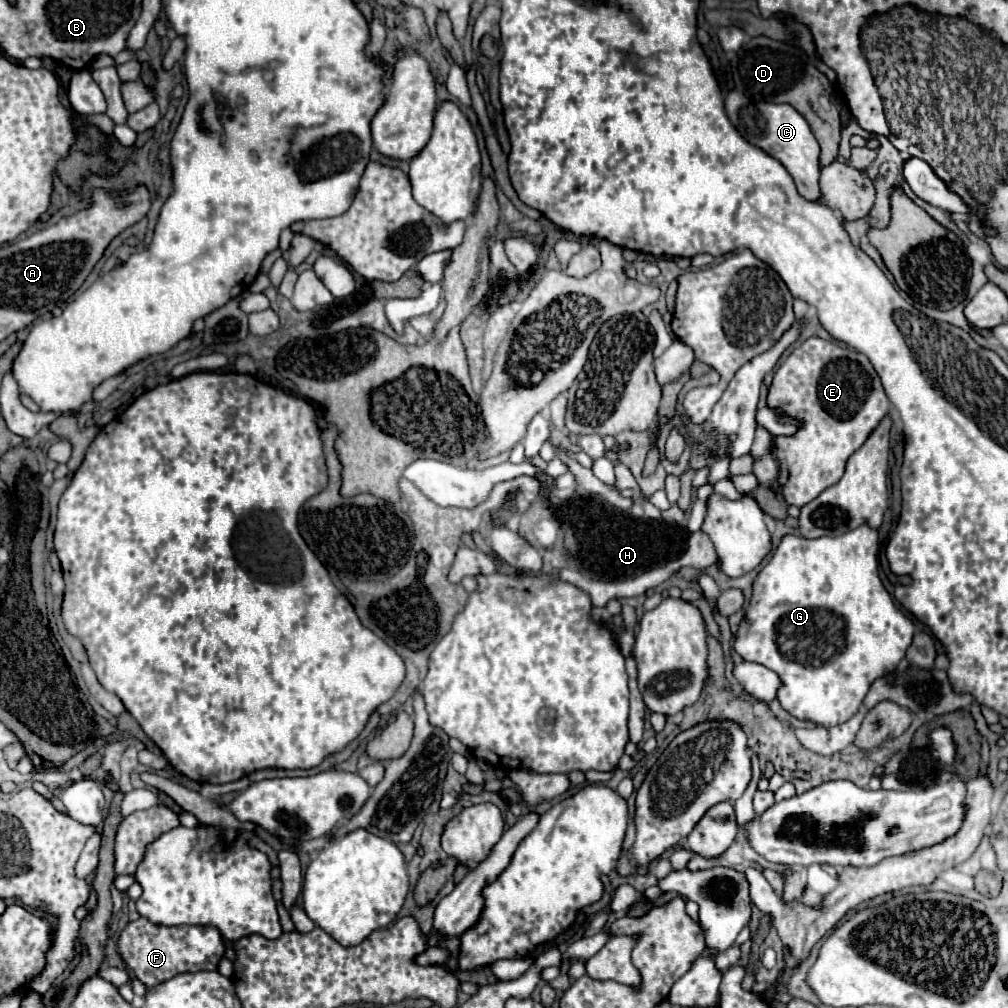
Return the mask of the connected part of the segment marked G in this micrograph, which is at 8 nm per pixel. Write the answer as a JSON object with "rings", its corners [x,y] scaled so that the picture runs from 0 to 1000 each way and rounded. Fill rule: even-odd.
{"rings":[[[852,522],[844,528],[838,528],[836,532],[814,532],[814,534],[809,534],[809,536],[801,536],[797,532],[779,532],[775,536],[775,540],[771,542],[769,550],[765,552],[765,556],[757,562],[757,565],[747,575],[745,597],[739,605],[737,617],[733,619],[727,643],[737,655],[747,655],[751,659],[761,661],[769,669],[773,669],[775,681],[771,685],[771,694],[785,710],[789,710],[793,714],[805,714],[805,716],[814,718],[814,720],[830,720],[830,718],[842,714],[852,704],[852,700],[854,700],[860,685],[864,683],[864,679],[870,673],[886,667],[888,661],[898,651],[900,643],[904,641],[906,617],[886,599],[882,587],[878,585],[878,581],[872,573],[872,565],[870,565],[870,548],[872,548],[872,532],[870,532],[870,526],[866,526],[862,522]]]}

